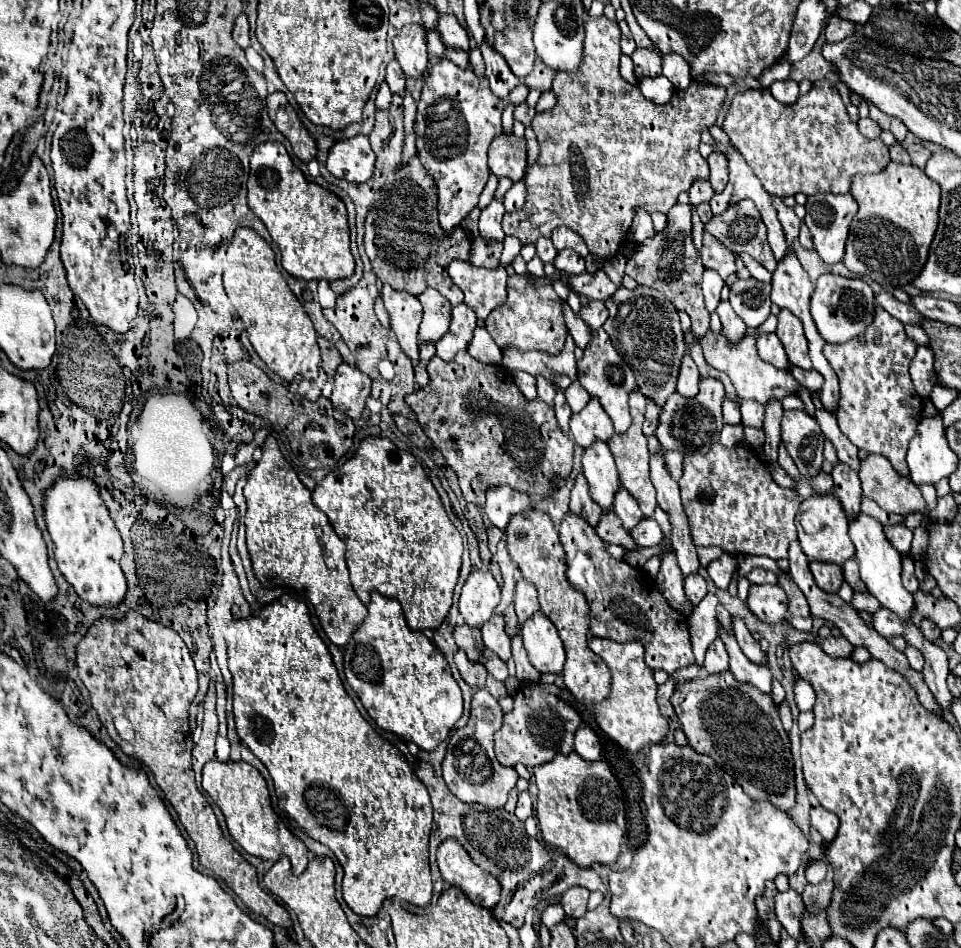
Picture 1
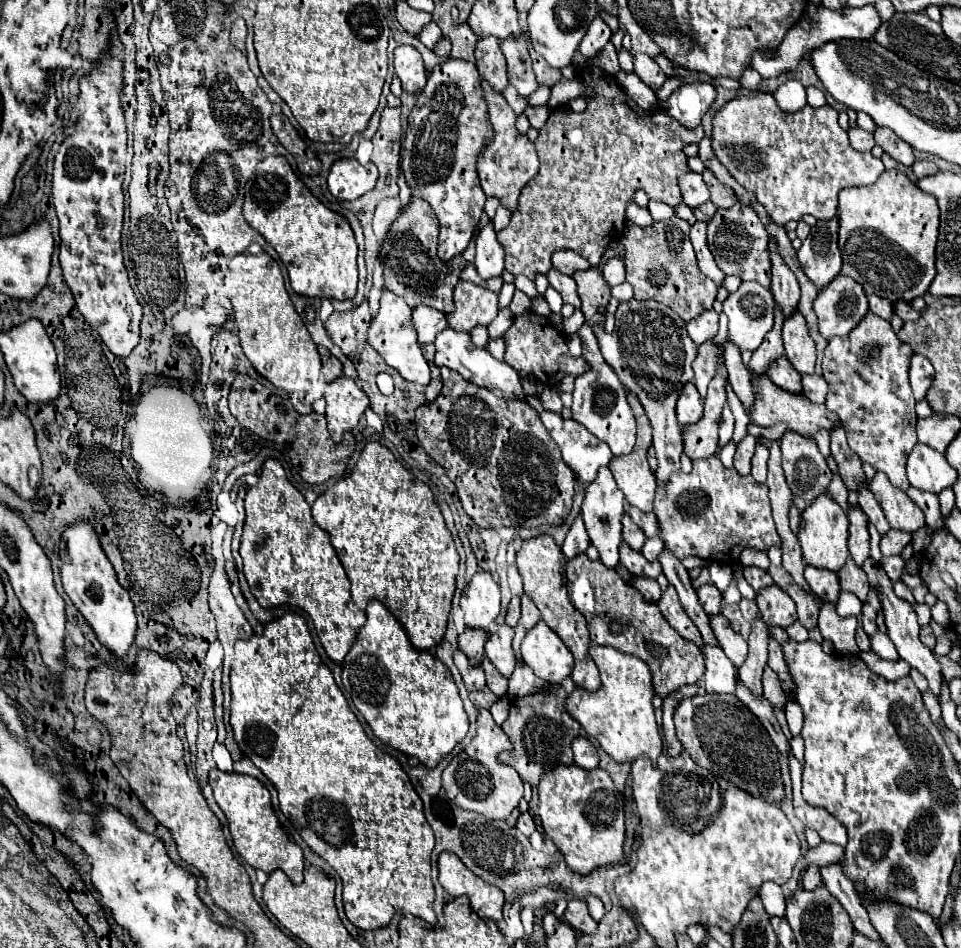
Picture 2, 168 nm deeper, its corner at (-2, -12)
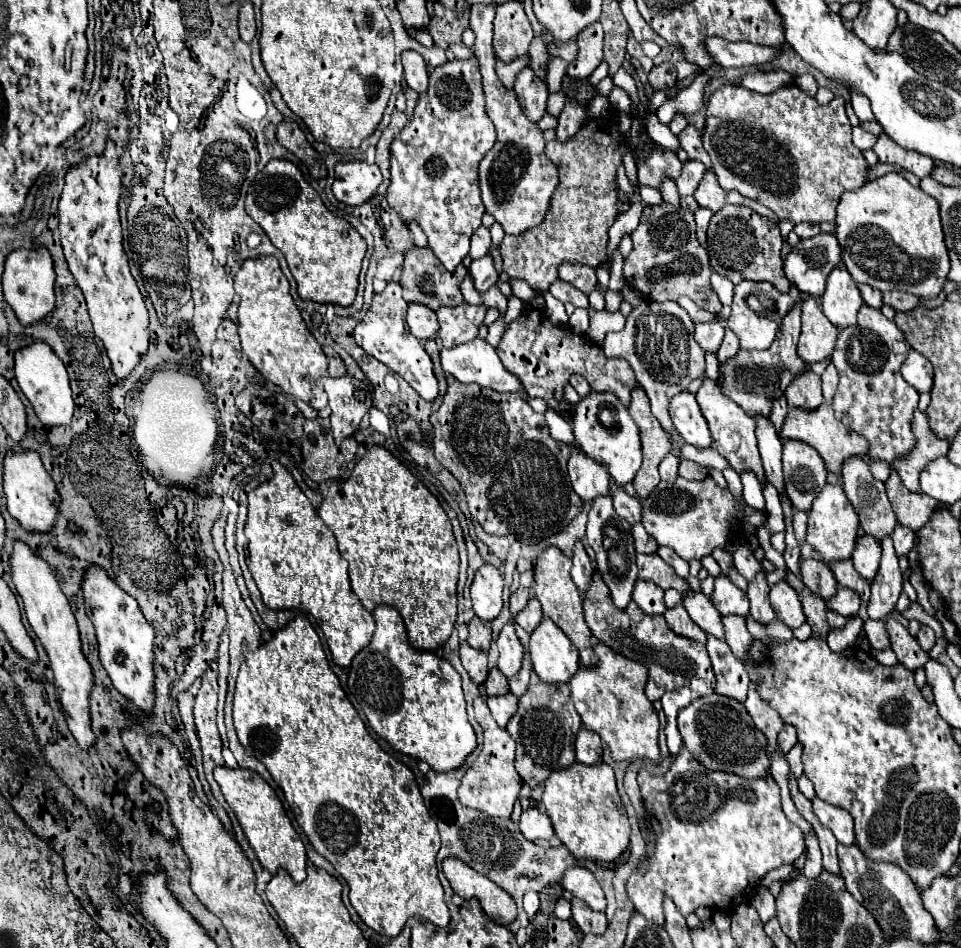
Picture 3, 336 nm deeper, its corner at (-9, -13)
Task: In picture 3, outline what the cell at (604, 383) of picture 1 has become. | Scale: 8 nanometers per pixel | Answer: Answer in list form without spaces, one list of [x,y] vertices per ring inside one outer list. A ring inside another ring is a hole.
[[[590,391],[574,409],[572,415],[572,429],[578,445],[594,457],[598,463],[608,465],[608,471],[612,479],[620,485],[630,483],[636,475],[636,471],[642,465],[642,443],[640,443],[640,429],[636,427],[632,415],[626,411],[624,405],[620,405],[620,399],[616,395],[604,391]]]

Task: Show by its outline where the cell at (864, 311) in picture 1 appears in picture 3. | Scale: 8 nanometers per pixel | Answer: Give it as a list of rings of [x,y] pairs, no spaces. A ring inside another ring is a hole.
[[[836,267],[826,281],[826,291],[822,295],[822,311],[824,315],[838,327],[850,327],[856,323],[858,309],[864,305],[860,299],[858,285],[850,279],[846,267]]]

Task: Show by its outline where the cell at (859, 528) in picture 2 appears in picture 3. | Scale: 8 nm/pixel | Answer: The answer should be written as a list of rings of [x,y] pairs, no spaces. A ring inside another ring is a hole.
[[[862,535],[858,541],[856,541],[856,549],[852,553],[852,561],[854,561],[854,567],[856,571],[872,581],[874,575],[878,573],[878,563],[880,563],[880,543],[876,539],[872,539],[872,535]]]

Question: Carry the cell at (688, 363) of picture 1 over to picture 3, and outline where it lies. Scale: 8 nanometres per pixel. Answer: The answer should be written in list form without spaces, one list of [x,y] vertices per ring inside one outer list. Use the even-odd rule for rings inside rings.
[[[680,393],[670,403],[670,415],[674,421],[674,427],[682,435],[686,443],[692,443],[696,447],[710,447],[712,437],[708,435],[708,425],[704,423],[704,415],[700,411],[700,405],[696,403],[696,393]]]

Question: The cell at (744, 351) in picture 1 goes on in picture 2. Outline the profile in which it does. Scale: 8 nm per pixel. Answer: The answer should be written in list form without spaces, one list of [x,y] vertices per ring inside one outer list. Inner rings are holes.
[[[759,378],[753,382],[755,384],[755,404],[751,410],[751,420],[761,426],[761,428],[771,428],[775,424],[787,424],[787,428],[791,432],[797,432],[805,438],[813,438],[819,430],[835,430],[839,426],[839,418],[837,414],[825,410],[823,404],[813,404],[809,402],[809,398],[805,398],[803,394],[785,394],[785,390],[781,390],[779,386],[773,386],[773,382],[769,378]]]

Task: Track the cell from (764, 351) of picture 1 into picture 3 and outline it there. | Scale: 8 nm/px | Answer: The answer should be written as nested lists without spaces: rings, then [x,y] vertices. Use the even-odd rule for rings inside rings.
[[[810,369],[804,371],[804,375],[798,375],[788,391],[784,391],[784,397],[788,405],[800,407],[800,409],[816,409],[824,399],[820,391],[820,377],[812,373]]]

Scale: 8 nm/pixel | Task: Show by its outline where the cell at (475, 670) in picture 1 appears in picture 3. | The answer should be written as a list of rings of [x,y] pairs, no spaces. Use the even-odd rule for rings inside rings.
[[[468,643],[460,645],[460,659],[468,675],[476,685],[482,685],[488,677],[488,665],[486,665],[486,655],[482,651],[472,649]]]

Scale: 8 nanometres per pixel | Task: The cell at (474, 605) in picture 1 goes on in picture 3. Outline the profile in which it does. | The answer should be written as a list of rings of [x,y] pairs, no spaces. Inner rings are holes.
[[[482,565],[470,587],[474,613],[482,621],[494,621],[502,611],[502,575],[492,565]]]

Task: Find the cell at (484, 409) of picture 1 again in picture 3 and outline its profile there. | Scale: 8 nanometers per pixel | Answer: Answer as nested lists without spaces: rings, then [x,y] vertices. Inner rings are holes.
[[[446,375],[446,381],[448,391],[442,407],[430,417],[434,427],[432,449],[436,459],[460,481],[472,517],[486,533],[512,533],[522,543],[538,543],[564,529],[582,511],[582,499],[576,495],[568,479],[566,463],[570,447],[552,439],[544,415],[532,411],[532,407],[518,395],[496,393],[474,383],[464,385],[458,383],[458,379],[452,379],[452,375]]]

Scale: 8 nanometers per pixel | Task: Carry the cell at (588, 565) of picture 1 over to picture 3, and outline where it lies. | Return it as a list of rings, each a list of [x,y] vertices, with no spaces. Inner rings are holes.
[[[594,571],[590,587],[588,591],[584,591],[584,615],[592,635],[598,641],[606,643],[616,653],[648,667],[652,679],[646,683],[646,697],[650,701],[658,701],[664,693],[674,691],[676,687],[690,687],[696,697],[714,693],[716,679],[706,647],[702,643],[676,635],[668,627],[664,615],[648,615],[634,601],[630,601],[626,609],[618,609],[612,603],[612,597],[608,595],[608,585],[602,583],[598,571]]]

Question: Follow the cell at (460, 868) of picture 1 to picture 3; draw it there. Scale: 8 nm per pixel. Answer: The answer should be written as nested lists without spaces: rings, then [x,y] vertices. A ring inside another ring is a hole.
[[[448,857],[442,863],[442,871],[450,881],[454,893],[462,899],[478,899],[484,913],[498,925],[510,925],[516,919],[516,903],[514,899],[488,877],[480,875],[464,861],[456,857]]]

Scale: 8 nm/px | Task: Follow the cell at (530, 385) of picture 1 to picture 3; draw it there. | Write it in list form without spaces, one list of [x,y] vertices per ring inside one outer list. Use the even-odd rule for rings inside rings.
[[[580,445],[570,447],[572,455],[568,461],[568,473],[574,485],[574,491],[582,497],[582,501],[592,501],[600,495],[608,493],[610,475],[604,463],[596,463],[590,455],[584,455]]]

